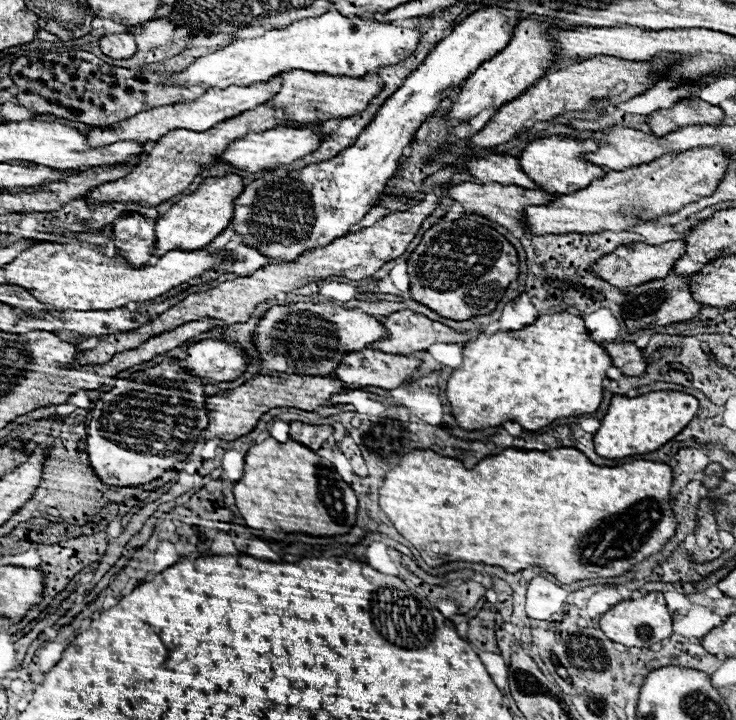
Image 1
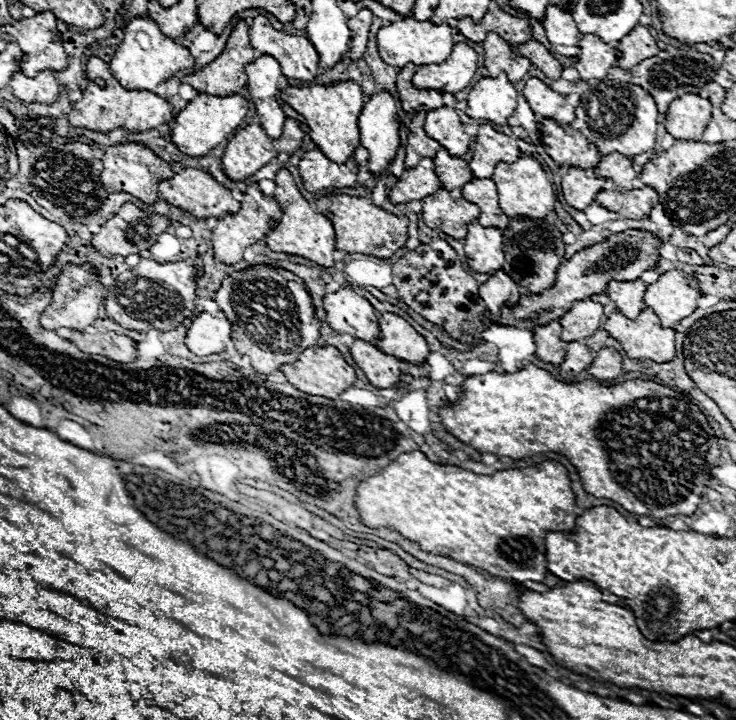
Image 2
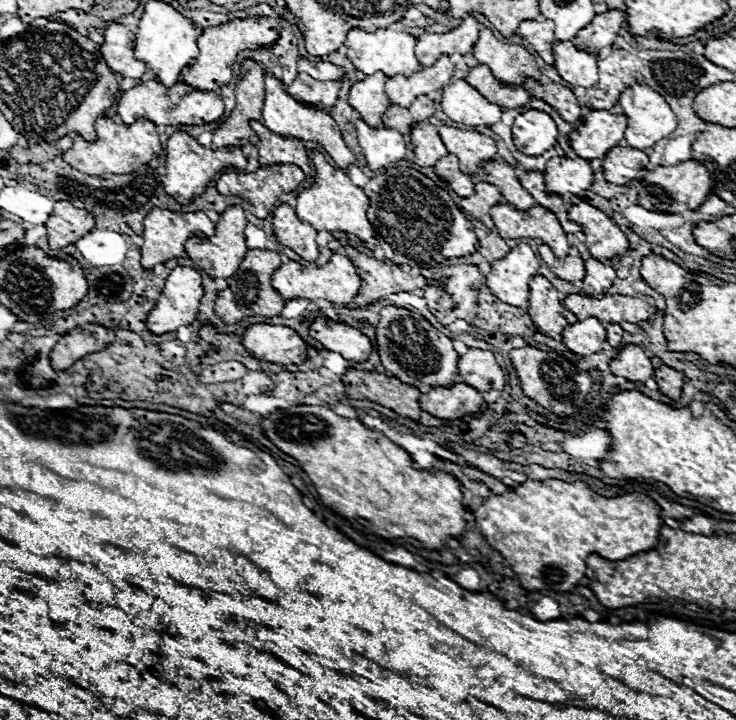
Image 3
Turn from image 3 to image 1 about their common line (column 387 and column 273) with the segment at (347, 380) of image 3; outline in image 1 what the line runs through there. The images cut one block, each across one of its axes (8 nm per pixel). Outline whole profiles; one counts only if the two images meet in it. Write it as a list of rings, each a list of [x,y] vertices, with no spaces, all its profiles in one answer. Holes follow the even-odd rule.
[[[274,372],[270,376],[256,376],[242,386],[226,392],[218,392],[216,396],[208,396],[208,416],[210,424],[204,430],[204,438],[210,440],[214,436],[222,440],[236,440],[244,434],[248,434],[260,416],[268,412],[270,408],[280,408],[280,406],[290,406],[290,408],[300,408],[314,412],[318,406],[324,406],[334,394],[342,392],[344,384],[334,378],[334,374],[328,376],[300,376],[300,374],[284,374],[284,372]]]

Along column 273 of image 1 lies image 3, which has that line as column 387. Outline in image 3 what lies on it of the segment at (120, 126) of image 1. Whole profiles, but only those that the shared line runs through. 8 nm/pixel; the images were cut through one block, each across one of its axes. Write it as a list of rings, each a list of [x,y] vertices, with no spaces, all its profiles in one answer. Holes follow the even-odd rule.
[[[442,54],[434,66],[422,68],[408,78],[404,76],[388,78],[386,96],[390,98],[392,104],[400,104],[402,108],[408,108],[414,102],[414,98],[448,86],[452,74],[454,74],[454,64],[446,54]]]

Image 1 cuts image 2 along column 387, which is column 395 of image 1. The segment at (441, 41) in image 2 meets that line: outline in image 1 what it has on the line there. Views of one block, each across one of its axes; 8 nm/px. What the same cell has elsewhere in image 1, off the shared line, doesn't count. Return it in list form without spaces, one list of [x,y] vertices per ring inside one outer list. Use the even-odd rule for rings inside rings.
[[[334,6],[318,18],[304,18],[282,30],[268,30],[258,38],[234,40],[222,50],[196,58],[182,72],[166,72],[170,84],[206,84],[208,88],[250,86],[268,78],[290,72],[324,72],[332,76],[364,76],[376,68],[392,66],[416,50],[420,32],[394,24],[366,22],[356,16],[346,18]]]

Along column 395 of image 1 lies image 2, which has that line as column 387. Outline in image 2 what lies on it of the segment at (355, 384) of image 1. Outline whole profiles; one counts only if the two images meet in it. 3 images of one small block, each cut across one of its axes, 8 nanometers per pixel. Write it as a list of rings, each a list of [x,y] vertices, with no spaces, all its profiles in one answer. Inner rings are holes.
[[[356,340],[350,346],[350,350],[352,350],[354,362],[366,374],[366,378],[370,380],[372,386],[394,388],[400,382],[402,370],[400,370],[398,358],[380,352],[376,346],[372,346],[370,342],[364,342],[364,340]]]

